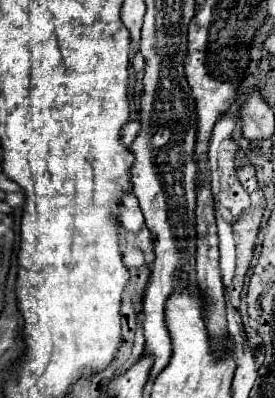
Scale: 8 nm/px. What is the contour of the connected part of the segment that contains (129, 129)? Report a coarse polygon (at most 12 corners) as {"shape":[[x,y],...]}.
{"shape":[[127,122],[121,130],[125,146],[135,140],[139,122]]}

